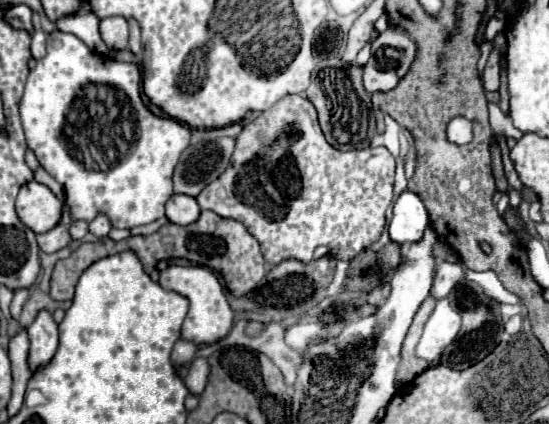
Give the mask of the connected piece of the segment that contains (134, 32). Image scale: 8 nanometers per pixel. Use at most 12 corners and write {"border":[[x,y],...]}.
{"border":[[129,19],[129,49],[141,55],[141,31]]}

